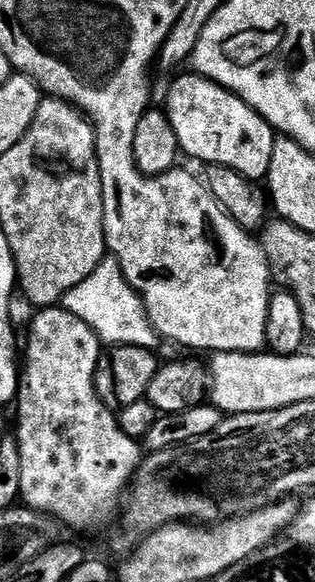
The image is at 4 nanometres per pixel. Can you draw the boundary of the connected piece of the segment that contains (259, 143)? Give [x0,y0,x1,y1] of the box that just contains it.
[164,71,276,183]

